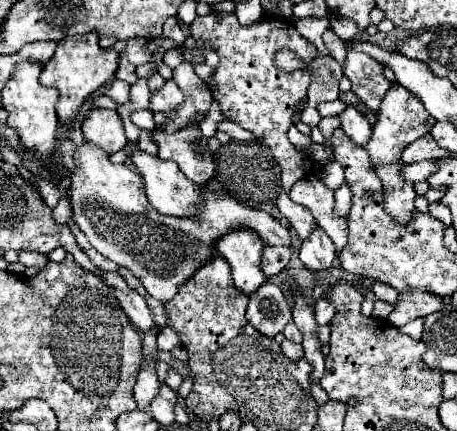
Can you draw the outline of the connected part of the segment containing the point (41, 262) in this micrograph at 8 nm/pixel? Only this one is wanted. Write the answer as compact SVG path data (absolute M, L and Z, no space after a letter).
M21 250L19 252L19 262L23 266L33 266L37 270L45 270L49 258L45 254L39 254L39 252L25 252L25 250Z

